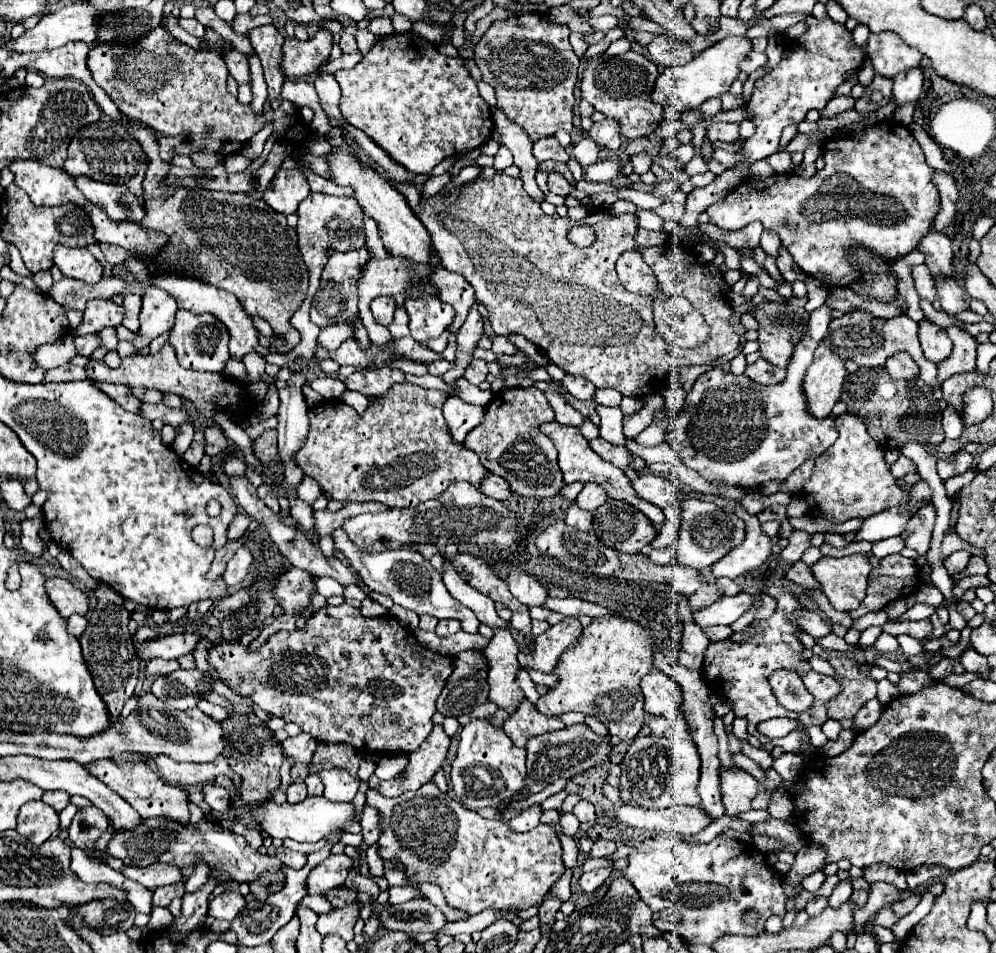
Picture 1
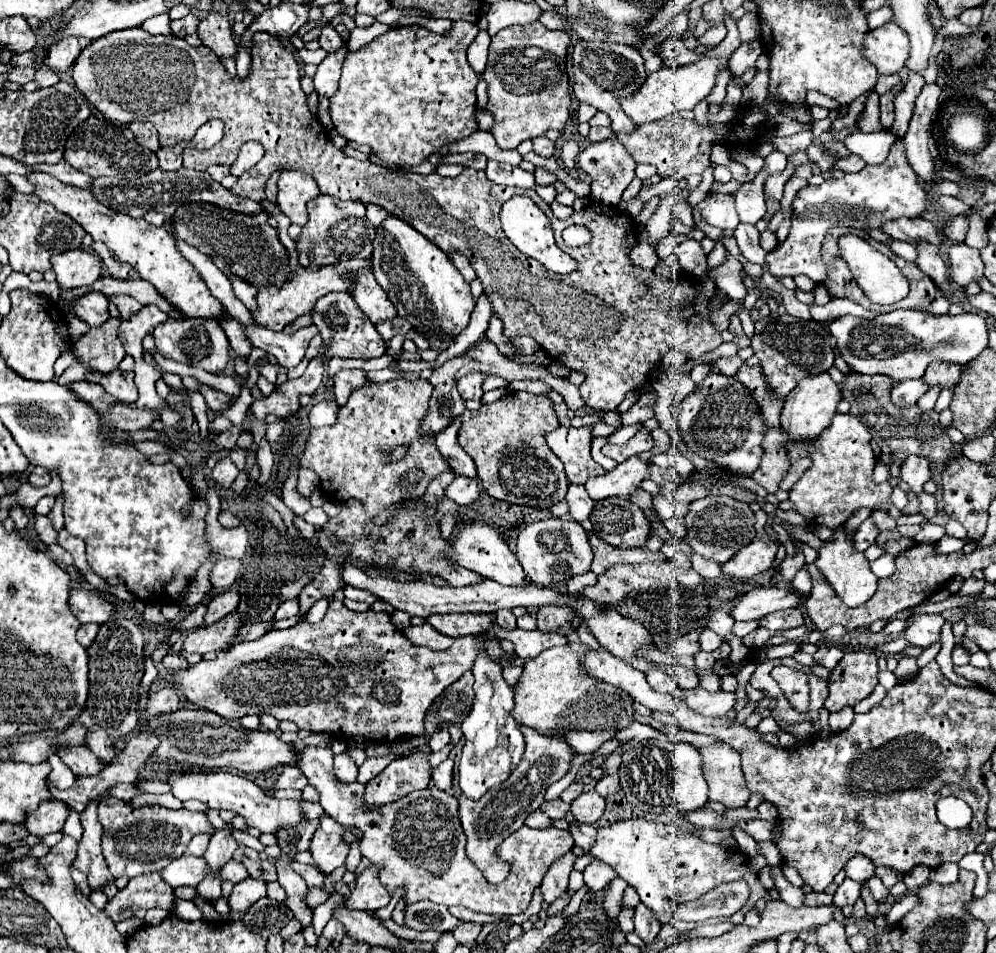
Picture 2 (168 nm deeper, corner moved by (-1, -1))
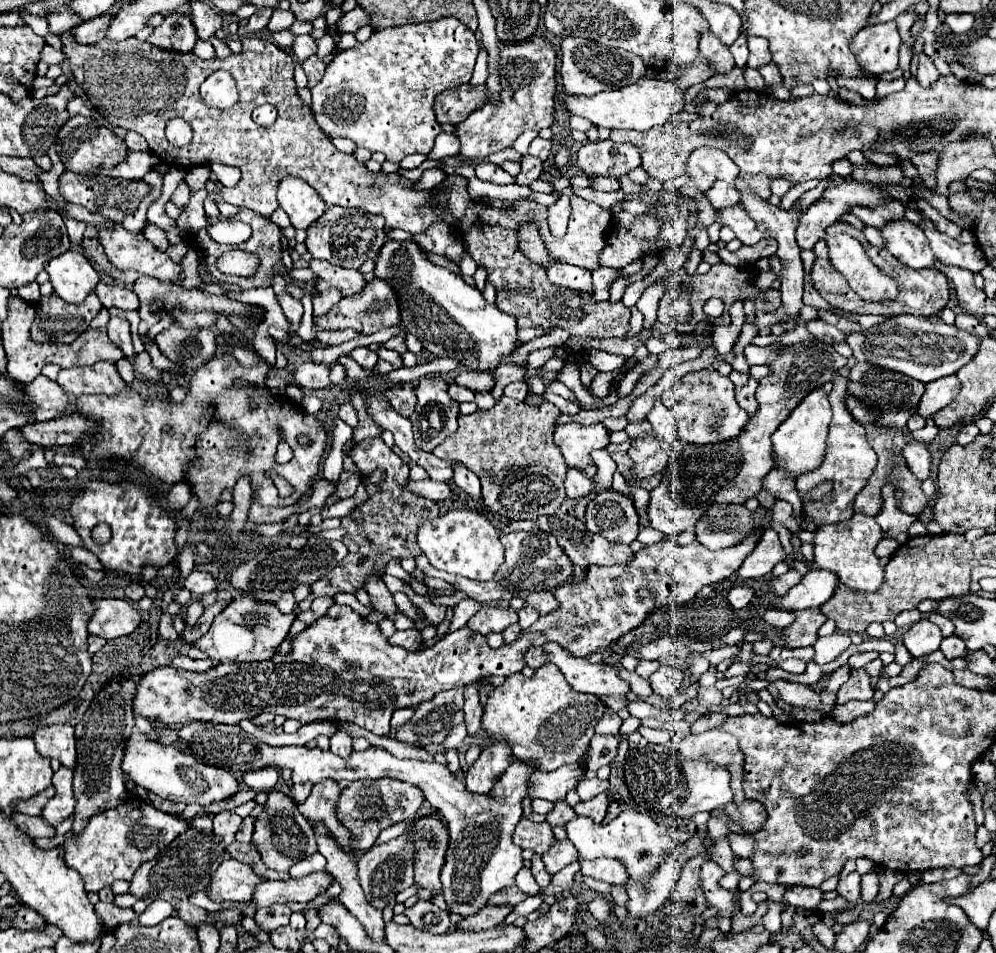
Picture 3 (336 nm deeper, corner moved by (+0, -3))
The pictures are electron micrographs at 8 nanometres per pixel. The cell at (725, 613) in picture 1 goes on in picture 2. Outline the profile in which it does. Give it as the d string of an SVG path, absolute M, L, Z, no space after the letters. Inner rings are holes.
M755 587L747 591L745 595L737 597L735 607L729 611L733 621L751 621L751 619L761 619L767 613L781 611L795 607L801 601L801 593L777 589L777 587Z

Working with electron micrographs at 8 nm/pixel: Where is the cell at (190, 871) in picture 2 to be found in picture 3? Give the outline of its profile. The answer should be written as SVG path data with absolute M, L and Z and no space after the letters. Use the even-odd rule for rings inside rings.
M226 859L218 871L214 873L208 895L212 901L250 901L256 885L260 885L264 877L256 875L248 863L240 863L236 859Z

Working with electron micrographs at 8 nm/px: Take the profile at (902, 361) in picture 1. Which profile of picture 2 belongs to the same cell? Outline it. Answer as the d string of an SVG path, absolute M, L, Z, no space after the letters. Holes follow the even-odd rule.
M903 379L891 389L891 399L897 407L913 405L923 393L927 393L927 389L929 385L925 379Z

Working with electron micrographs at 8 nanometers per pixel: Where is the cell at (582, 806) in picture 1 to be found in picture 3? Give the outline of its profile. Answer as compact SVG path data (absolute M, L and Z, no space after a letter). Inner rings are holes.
M604 791L600 795L596 795L594 799L590 801L580 801L574 805L574 811L578 815L586 815L590 819L594 819L596 823L602 823L604 815L606 815L606 809L608 809L608 803L610 803L610 791Z

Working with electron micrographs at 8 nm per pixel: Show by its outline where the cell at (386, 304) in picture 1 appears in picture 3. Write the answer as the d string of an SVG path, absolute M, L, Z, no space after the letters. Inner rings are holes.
M310 259L308 267L314 271L316 277L320 277L324 281L330 281L344 297L362 291L364 285L366 285L364 275L356 269L336 267L336 265L330 265L328 261L320 261L320 259Z

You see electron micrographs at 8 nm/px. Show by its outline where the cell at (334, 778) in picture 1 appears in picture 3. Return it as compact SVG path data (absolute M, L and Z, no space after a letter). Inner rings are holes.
M338 729L330 737L330 751L340 755L340 757L350 757L350 753L352 753L352 737L346 731Z

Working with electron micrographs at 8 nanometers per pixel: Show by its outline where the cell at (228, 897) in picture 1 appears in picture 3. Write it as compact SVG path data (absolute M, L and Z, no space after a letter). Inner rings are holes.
M314 871L304 877L290 877L288 881L264 881L254 891L252 901L258 907L266 907L272 903L308 903L316 899L322 891L326 891L334 883L334 877L330 877L326 871Z

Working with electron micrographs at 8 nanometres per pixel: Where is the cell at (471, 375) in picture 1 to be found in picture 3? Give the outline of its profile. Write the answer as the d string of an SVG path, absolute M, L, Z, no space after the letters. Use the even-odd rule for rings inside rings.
M450 383L450 389L448 389L448 395L456 401L456 403L464 403L464 401L474 401L474 393L466 387L460 387L456 383Z

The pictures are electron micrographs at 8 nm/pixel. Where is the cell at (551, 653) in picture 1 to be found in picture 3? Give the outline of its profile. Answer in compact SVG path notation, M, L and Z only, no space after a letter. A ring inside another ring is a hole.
M534 591L534 593L530 593L530 595L526 597L526 605L534 607L540 615L558 609L558 601L554 599L552 591Z

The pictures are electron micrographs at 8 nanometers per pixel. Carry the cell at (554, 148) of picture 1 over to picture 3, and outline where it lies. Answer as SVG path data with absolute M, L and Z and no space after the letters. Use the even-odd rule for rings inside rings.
M536 137L536 139L530 143L528 153L534 155L534 157L538 157L538 159L542 159L542 161L546 161L548 155L550 155L550 149L552 149L552 141L546 141L546 139L542 139L542 137Z

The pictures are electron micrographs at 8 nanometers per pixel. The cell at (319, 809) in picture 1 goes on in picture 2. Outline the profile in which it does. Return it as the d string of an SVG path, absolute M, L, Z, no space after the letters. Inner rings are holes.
M175 773L169 775L169 783L171 783L171 793L181 799L197 799L201 803L205 803L209 809L227 809L233 811L237 815L241 815L247 825L259 829L261 833L273 833L277 835L281 829L287 827L297 827L299 823L307 821L303 811L301 811L301 801L295 799L275 799L275 797L267 797L253 781L249 781L243 775L233 775L233 773Z

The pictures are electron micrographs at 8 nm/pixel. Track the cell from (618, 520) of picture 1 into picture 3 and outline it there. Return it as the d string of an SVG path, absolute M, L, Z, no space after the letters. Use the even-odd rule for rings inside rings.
M614 489L598 491L586 507L586 529L606 537L612 543L630 545L640 531L638 513L632 499L616 493Z

